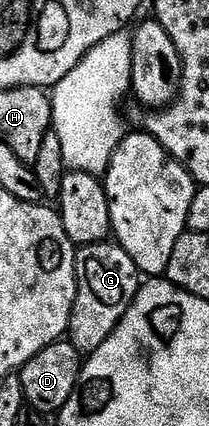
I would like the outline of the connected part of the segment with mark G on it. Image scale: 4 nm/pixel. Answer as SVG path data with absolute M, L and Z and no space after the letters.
M117 243L82 246L75 254L77 295L66 331L73 348L81 355L90 355L113 335L139 293L141 274L133 259Z

